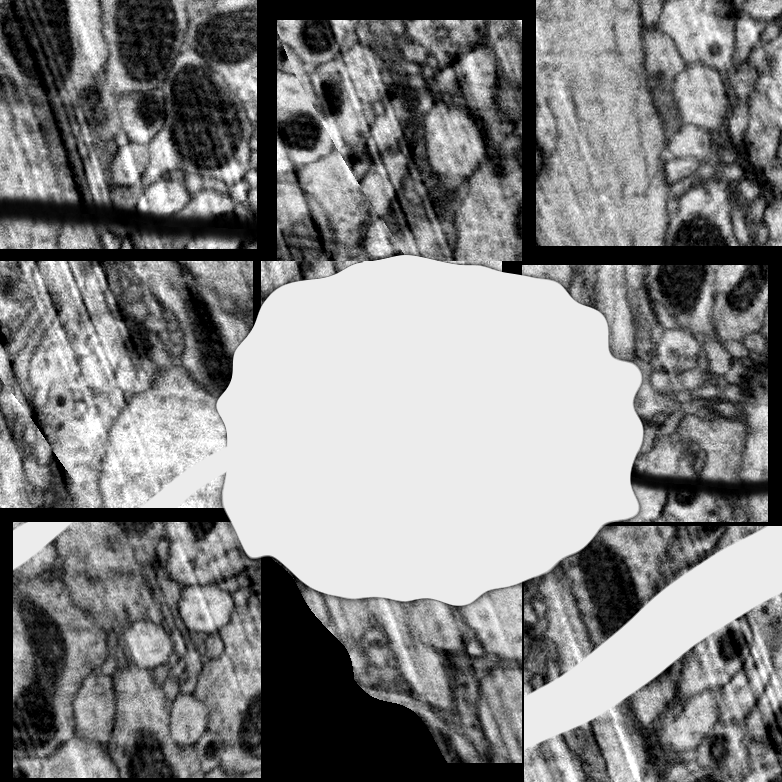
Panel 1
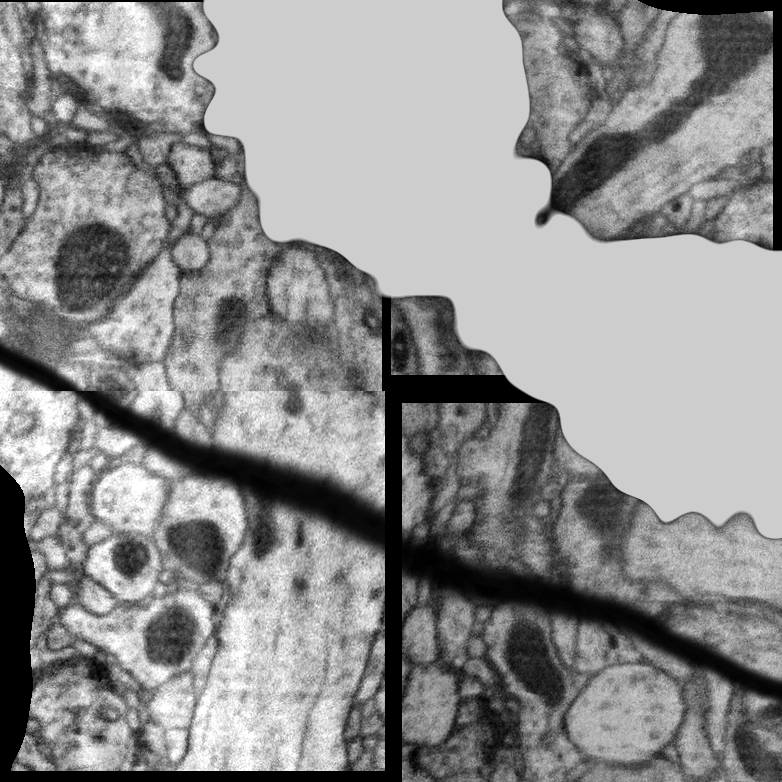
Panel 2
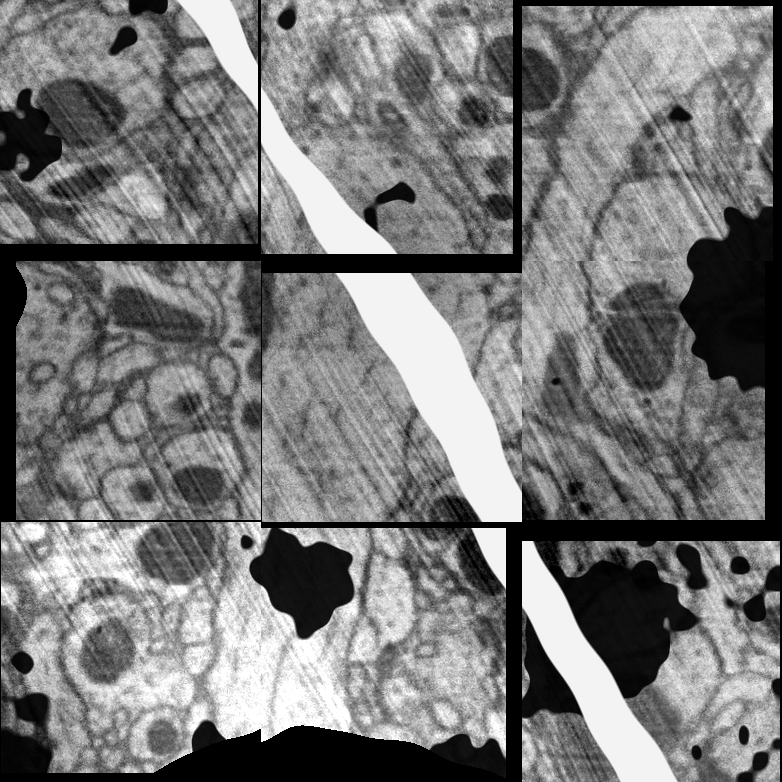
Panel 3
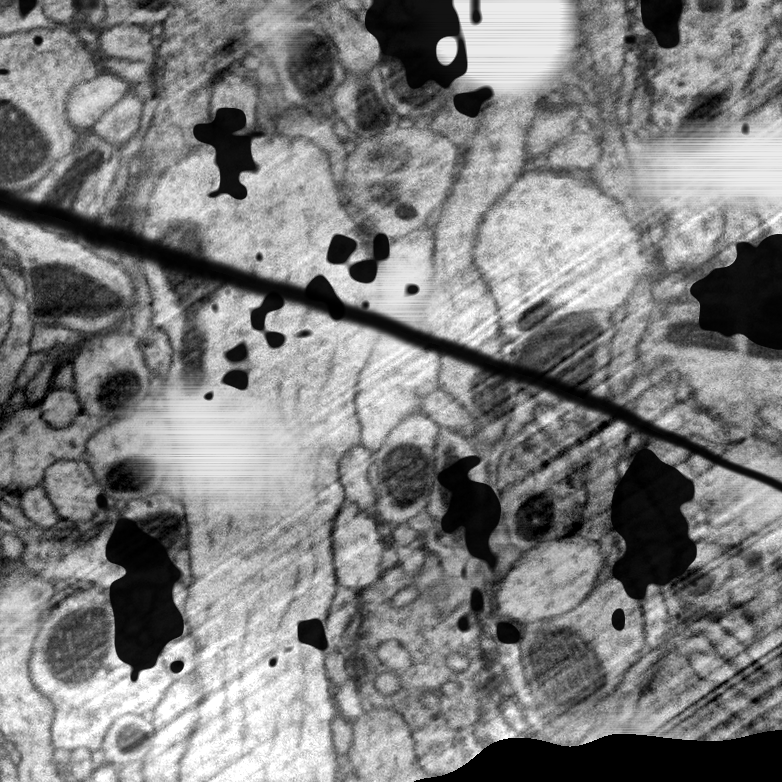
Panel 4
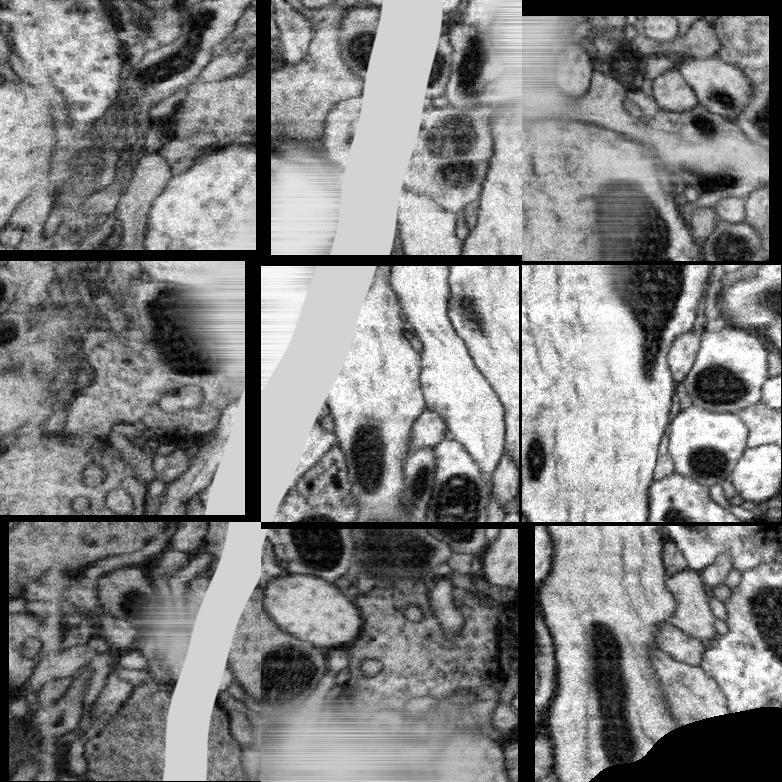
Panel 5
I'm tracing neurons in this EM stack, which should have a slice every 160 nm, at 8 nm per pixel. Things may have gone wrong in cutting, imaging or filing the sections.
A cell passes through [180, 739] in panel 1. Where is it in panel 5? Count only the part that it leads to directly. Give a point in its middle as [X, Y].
[672, 91]

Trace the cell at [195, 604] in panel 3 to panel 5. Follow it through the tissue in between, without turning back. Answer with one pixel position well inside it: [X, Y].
[696, 616]

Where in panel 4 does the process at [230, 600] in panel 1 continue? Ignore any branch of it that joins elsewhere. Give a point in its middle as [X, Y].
[128, 43]

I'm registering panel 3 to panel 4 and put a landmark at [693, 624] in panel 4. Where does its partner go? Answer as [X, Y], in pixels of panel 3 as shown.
[768, 669]

